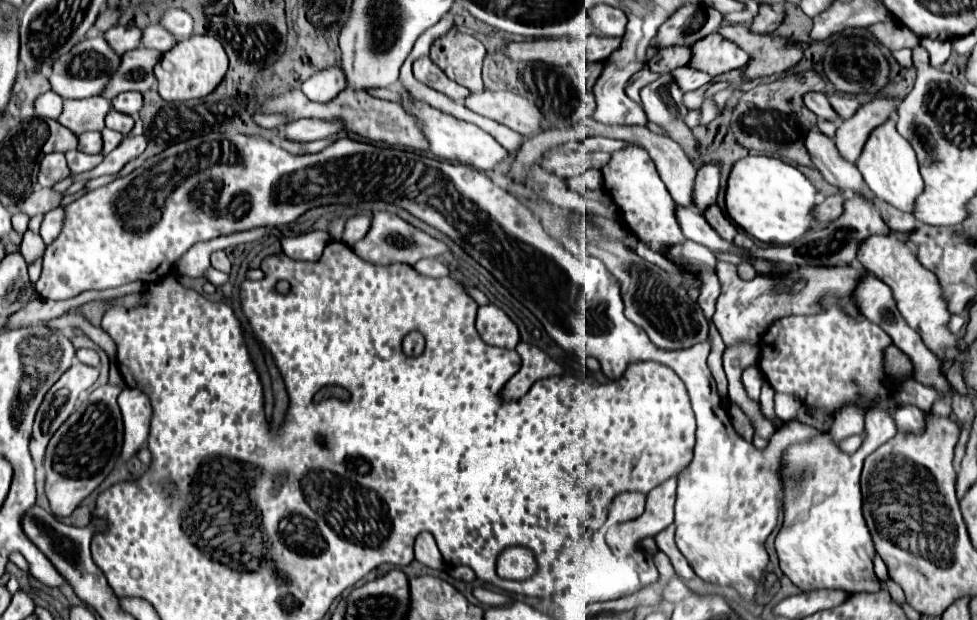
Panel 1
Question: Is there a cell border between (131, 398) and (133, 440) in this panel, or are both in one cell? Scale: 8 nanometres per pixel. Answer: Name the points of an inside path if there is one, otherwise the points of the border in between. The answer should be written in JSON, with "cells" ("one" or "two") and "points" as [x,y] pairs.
{"cells":"one","points":[[129,419]]}

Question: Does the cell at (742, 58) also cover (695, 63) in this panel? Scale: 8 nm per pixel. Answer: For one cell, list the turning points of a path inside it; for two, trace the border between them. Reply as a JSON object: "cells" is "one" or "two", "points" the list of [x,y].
{"cells":"one","points":[[741,59],[727,63]]}

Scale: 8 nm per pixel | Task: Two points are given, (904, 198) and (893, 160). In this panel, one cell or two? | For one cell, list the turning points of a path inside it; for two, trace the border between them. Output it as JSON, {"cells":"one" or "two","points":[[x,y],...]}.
{"cells":"one","points":[[899,179]]}

